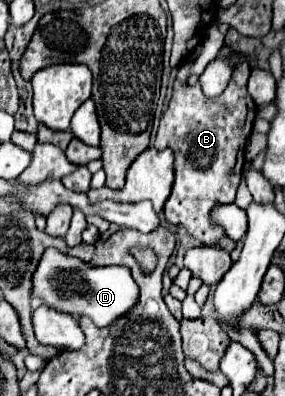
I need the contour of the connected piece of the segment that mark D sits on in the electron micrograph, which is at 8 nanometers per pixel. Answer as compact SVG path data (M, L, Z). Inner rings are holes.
M49 247L33 273L31 295L39 297L47 307L71 315L73 319L89 317L97 327L107 327L137 305L139 287L131 277L131 269L123 265L91 267L79 257L71 257Z

